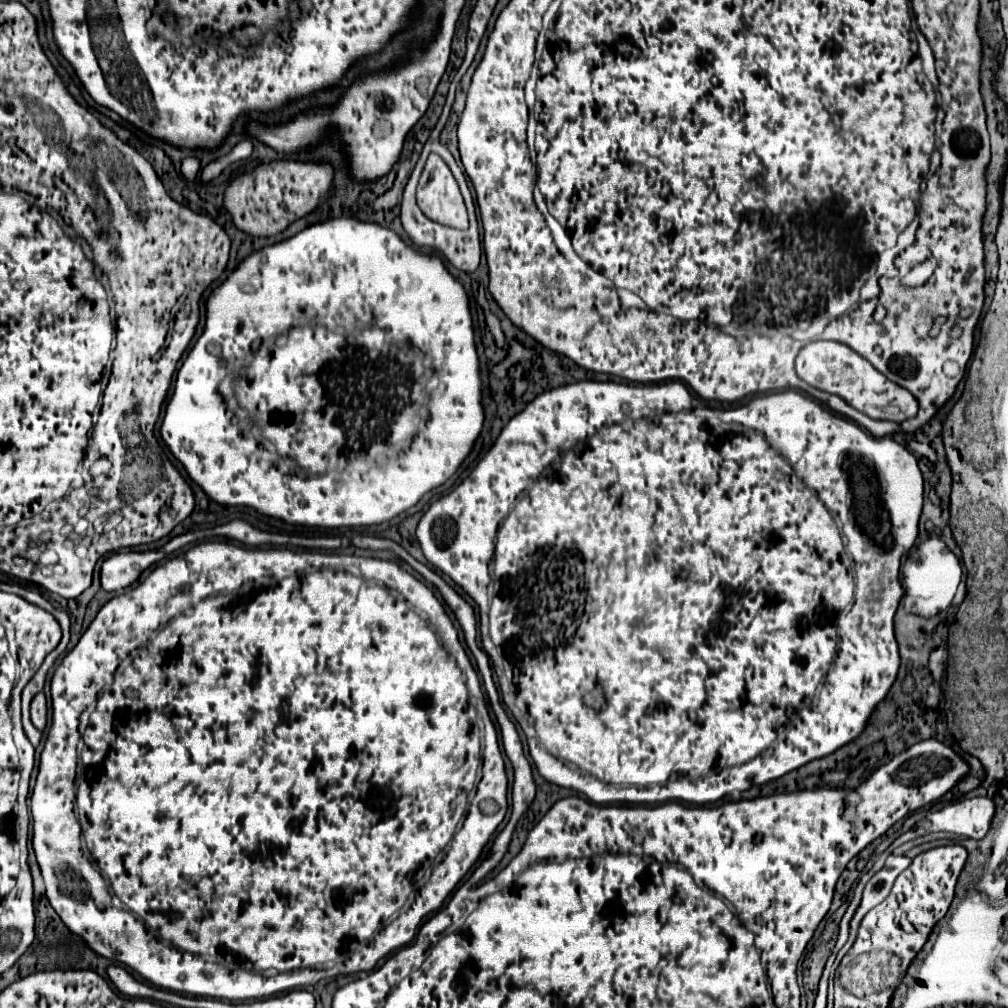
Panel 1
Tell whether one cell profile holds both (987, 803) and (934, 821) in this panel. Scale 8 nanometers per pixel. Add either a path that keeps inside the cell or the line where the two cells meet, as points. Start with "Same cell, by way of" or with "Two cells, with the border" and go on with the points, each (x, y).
Same cell, by way of (967, 821)

